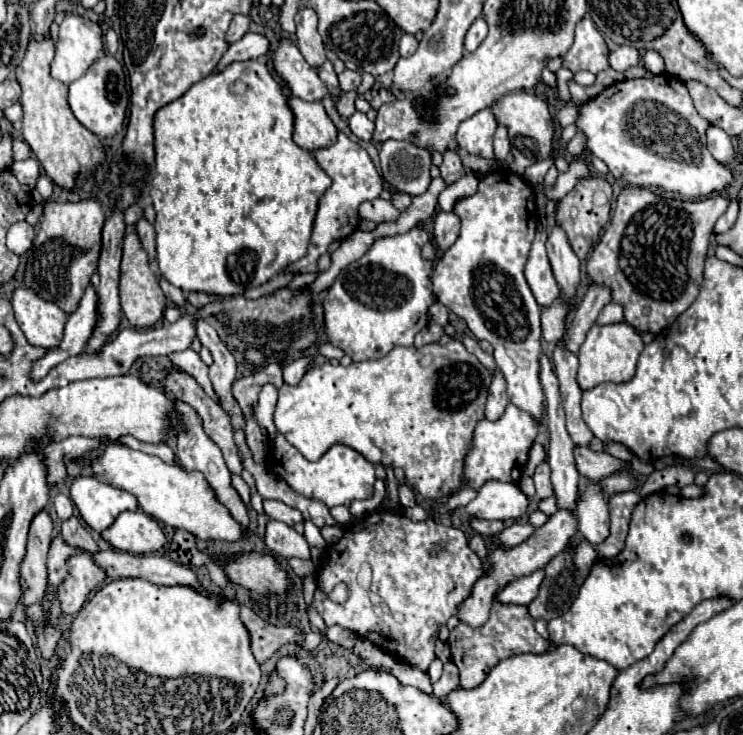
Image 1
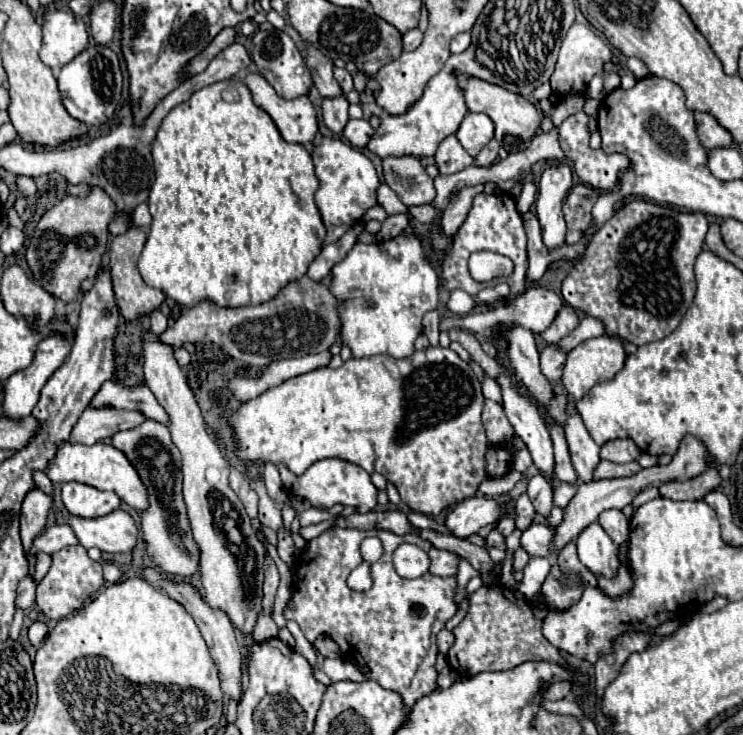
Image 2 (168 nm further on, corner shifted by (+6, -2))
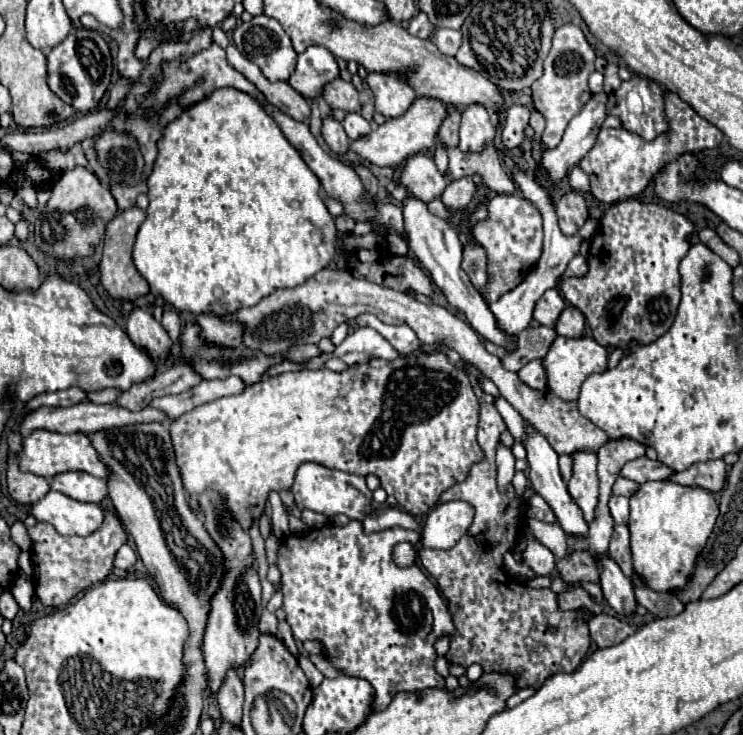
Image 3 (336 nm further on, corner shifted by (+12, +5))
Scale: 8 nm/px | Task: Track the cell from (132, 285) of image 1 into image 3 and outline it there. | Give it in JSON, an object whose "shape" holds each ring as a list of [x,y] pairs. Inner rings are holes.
{"shape":[[[132,206],[128,210],[118,212],[106,226],[106,238],[104,238],[102,260],[100,260],[100,282],[108,290],[108,294],[116,300],[120,300],[120,298],[134,300],[138,296],[148,294],[148,282],[138,274],[138,270],[132,262],[134,238],[136,238],[136,232],[138,232],[140,224],[144,222],[144,218],[146,218],[146,212],[140,210],[138,206]]]}

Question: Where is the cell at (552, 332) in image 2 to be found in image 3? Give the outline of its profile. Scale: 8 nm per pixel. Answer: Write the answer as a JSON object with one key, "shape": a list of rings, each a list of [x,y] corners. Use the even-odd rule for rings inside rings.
{"shape":[[[568,304],[564,308],[564,312],[560,314],[560,318],[558,318],[556,332],[562,334],[562,336],[566,336],[566,338],[584,336],[584,332],[586,332],[586,316],[578,308],[574,308],[572,304]]]}

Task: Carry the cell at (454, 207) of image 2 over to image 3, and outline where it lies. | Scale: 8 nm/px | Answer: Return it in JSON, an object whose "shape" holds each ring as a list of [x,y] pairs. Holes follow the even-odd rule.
{"shape":[[[466,176],[466,178],[454,180],[454,182],[448,184],[448,188],[442,194],[442,202],[450,210],[458,212],[458,210],[466,208],[472,202],[474,194],[476,194],[476,184],[474,184],[474,180],[470,176]]]}

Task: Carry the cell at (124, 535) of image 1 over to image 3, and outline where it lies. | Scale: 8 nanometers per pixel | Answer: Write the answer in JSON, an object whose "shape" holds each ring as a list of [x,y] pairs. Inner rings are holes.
{"shape":[[[50,490],[44,498],[34,502],[30,514],[38,522],[52,524],[64,536],[88,536],[98,530],[104,520],[100,504],[78,502],[56,490]]]}

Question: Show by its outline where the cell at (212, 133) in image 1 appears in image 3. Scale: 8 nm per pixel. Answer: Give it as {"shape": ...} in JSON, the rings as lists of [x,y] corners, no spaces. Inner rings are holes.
{"shape":[[[220,88],[202,102],[188,108],[178,120],[168,124],[164,128],[164,136],[158,142],[158,158],[154,162],[154,170],[148,178],[148,198],[150,206],[146,210],[146,220],[138,230],[136,244],[133,246],[133,262],[138,272],[146,278],[150,284],[150,290],[158,292],[170,306],[174,306],[180,312],[192,312],[192,314],[232,314],[240,308],[256,306],[262,298],[272,294],[278,288],[294,288],[304,284],[308,278],[312,278],[316,272],[326,268],[334,258],[338,250],[338,230],[334,224],[334,218],[328,214],[322,188],[318,176],[306,166],[298,150],[286,140],[286,136],[280,132],[280,126],[274,122],[272,116],[266,114],[266,110],[258,104],[256,98],[234,90],[234,88]],[[220,300],[228,302],[226,310],[220,310]]]}

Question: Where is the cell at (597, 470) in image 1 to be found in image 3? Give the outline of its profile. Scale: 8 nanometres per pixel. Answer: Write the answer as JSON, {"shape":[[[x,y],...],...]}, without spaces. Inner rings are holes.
{"shape":[[[646,456],[628,462],[620,472],[620,476],[630,478],[630,480],[634,480],[638,484],[644,484],[648,480],[668,480],[672,474],[674,474],[672,468],[668,468],[666,464],[660,464],[658,460],[654,462],[654,460],[646,458]]]}

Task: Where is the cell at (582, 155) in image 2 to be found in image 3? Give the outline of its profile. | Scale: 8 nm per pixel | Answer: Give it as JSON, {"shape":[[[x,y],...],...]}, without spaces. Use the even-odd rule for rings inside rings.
{"shape":[[[664,90],[664,112],[668,120],[668,130],[652,142],[642,140],[638,134],[622,128],[602,128],[596,146],[588,152],[588,156],[578,162],[578,166],[590,176],[592,194],[600,202],[616,204],[618,200],[640,196],[652,184],[654,174],[658,174],[666,164],[670,164],[682,154],[694,154],[706,148],[716,148],[724,138],[724,134],[714,124],[698,116],[678,94],[670,90]]]}

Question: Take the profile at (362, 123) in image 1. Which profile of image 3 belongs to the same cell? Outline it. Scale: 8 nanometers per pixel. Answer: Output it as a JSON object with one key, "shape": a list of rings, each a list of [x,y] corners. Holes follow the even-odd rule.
{"shape":[[[348,112],[346,118],[344,118],[344,122],[342,122],[342,126],[344,126],[344,130],[346,130],[346,134],[348,134],[350,140],[366,136],[372,130],[372,126],[360,114],[356,114],[356,112]]]}

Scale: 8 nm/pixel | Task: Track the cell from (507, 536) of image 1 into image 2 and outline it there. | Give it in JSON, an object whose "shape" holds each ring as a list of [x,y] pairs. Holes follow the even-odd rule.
{"shape":[[[532,523],[520,537],[520,547],[528,555],[550,555],[550,541],[552,541],[552,529],[548,525],[536,525]]]}

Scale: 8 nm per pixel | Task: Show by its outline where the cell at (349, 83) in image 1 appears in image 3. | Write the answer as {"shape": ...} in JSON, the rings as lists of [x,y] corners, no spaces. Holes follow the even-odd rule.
{"shape":[[[308,46],[298,54],[298,64],[288,84],[312,102],[322,96],[322,88],[334,78],[338,78],[336,58],[324,46]]]}

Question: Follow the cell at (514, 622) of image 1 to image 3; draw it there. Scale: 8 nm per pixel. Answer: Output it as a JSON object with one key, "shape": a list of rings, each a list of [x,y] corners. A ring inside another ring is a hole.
{"shape":[[[494,404],[480,406],[478,424],[478,444],[484,452],[482,460],[476,462],[464,482],[448,488],[440,502],[464,500],[474,508],[474,522],[462,540],[450,550],[420,550],[420,562],[426,566],[428,574],[438,582],[450,616],[456,624],[456,634],[450,640],[450,650],[446,660],[450,664],[460,664],[468,668],[470,664],[480,664],[484,672],[502,672],[516,678],[516,688],[538,690],[544,680],[556,672],[574,672],[590,648],[588,622],[578,610],[562,612],[558,608],[558,594],[550,588],[534,590],[522,586],[522,590],[512,590],[514,580],[506,574],[504,554],[514,550],[516,540],[524,534],[526,514],[522,510],[522,500],[514,492],[512,484],[502,494],[496,484],[496,444],[506,424]]]}

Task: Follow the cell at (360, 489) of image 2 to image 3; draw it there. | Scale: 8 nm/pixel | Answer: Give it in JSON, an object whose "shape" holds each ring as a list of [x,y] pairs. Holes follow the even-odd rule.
{"shape":[[[308,462],[302,464],[296,472],[296,480],[292,486],[292,494],[296,498],[296,506],[300,510],[312,510],[324,516],[346,514],[352,520],[364,520],[366,514],[372,512],[372,492],[366,486],[366,480],[356,474],[330,470],[320,464]]]}

